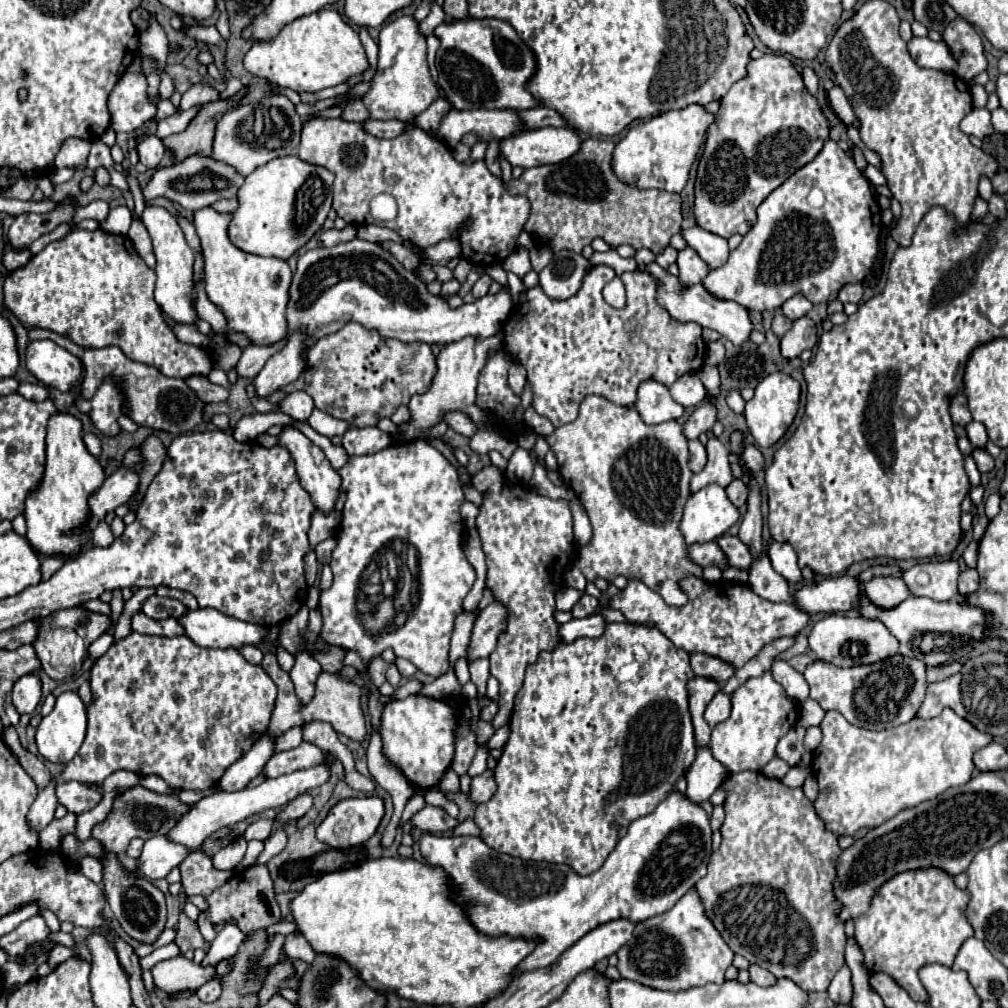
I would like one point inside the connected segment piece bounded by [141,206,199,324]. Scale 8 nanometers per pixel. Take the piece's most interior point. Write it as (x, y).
(174, 288)

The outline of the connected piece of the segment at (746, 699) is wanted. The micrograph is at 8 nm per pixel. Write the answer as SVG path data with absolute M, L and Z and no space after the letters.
M771 672L749 678L739 690L733 692L731 702L731 716L719 722L711 732L711 754L731 774L743 770L759 772L775 756L777 742L789 732L791 726L795 726L797 704L785 694L783 686L773 680Z

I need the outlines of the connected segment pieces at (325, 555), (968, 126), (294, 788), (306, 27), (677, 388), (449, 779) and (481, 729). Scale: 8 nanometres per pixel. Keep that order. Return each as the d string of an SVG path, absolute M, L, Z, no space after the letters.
M335 536L329 538L329 540L323 540L323 542L315 548L317 560L319 560L321 564L329 564L329 562L331 562L331 552L333 552L335 546L337 546L337 538L335 538Z
M973 108L963 120L961 120L961 130L967 136L977 136L977 138L985 138L993 134L993 126L991 126L991 112L985 108Z
M307 768L307 770L297 770L291 774L283 774L277 778L267 778L265 782L257 784L257 786L249 786L241 792L217 792L209 798L199 800L179 822L177 828L173 828L173 832L169 832L169 840L177 842L177 844L185 844L187 848L199 848L203 844L203 840L213 834L219 828L225 826L233 826L241 820L247 820L259 812L265 812L269 808L279 808L289 804L293 798L297 798L299 794L325 784L329 778L329 768Z
M329 8L293 20L271 42L255 42L245 54L243 64L251 74L295 92L315 92L337 86L369 68L359 34L337 10Z
M685 374L681 378L677 378L671 386L669 392L673 396L675 402L679 402L681 406L689 408L689 406L697 406L699 402L703 402L707 398L707 390L703 386L703 382L697 378L697 374Z
M447 768L445 776L443 776L441 782L439 782L439 788L441 788L443 792L459 792L459 776L455 774L453 768Z
M479 720L479 724L477 724L477 744L485 746L493 734L495 734L495 728L489 722Z

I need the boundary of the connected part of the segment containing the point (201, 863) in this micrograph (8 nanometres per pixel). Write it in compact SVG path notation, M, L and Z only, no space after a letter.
M193 852L185 858L185 862L179 866L181 868L181 884L187 896L209 896L213 890L221 888L235 873L228 871L215 870L213 862L205 852Z

